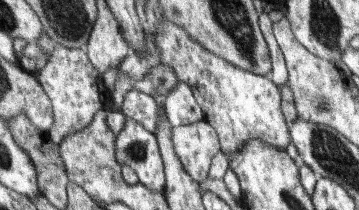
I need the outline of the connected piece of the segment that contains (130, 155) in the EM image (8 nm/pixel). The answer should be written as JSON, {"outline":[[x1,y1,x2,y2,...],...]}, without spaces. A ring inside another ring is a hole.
{"outline":[[127,116,123,129,115,136,114,150,116,162,120,167,126,165,133,169,137,174,138,181,151,191,165,192,166,179,164,176,164,163,154,133,145,129,138,121]]}

